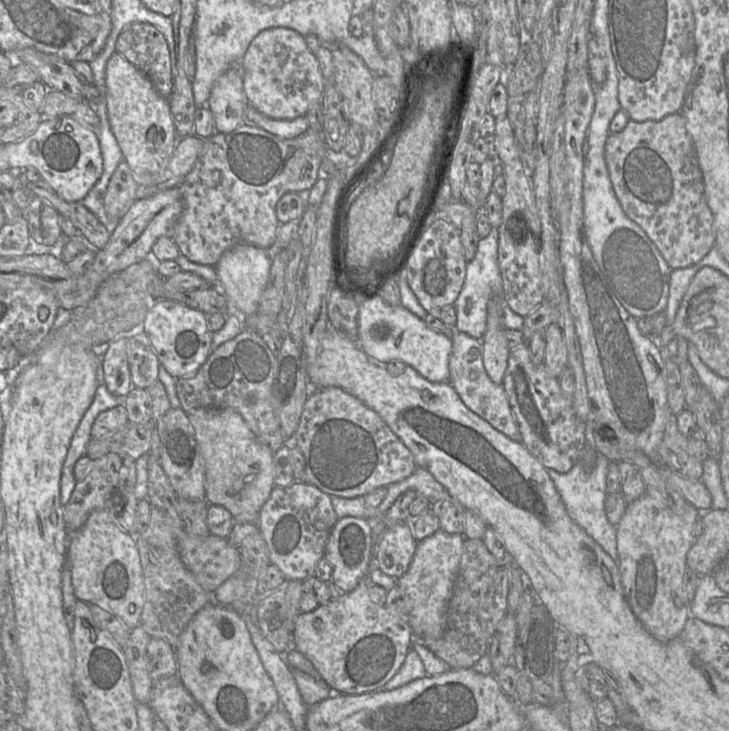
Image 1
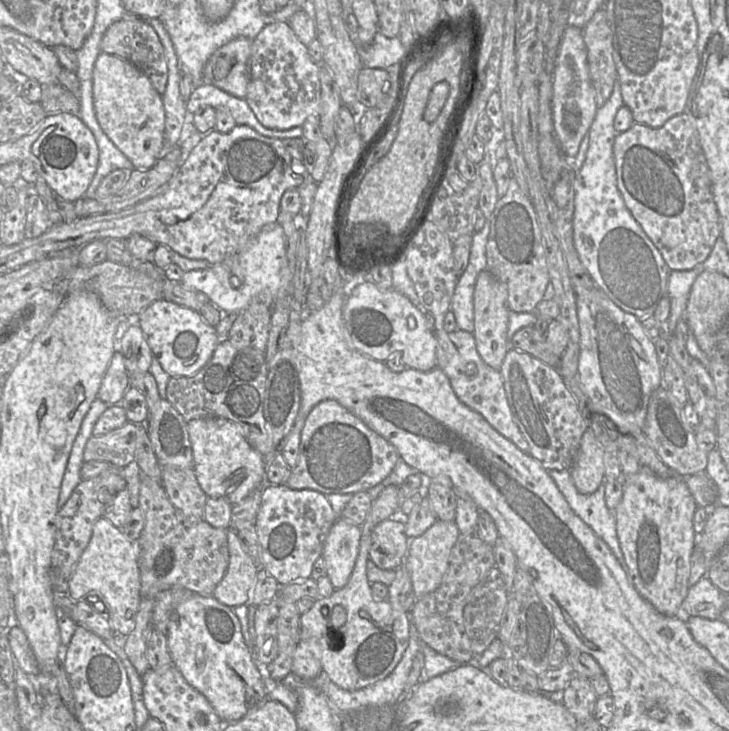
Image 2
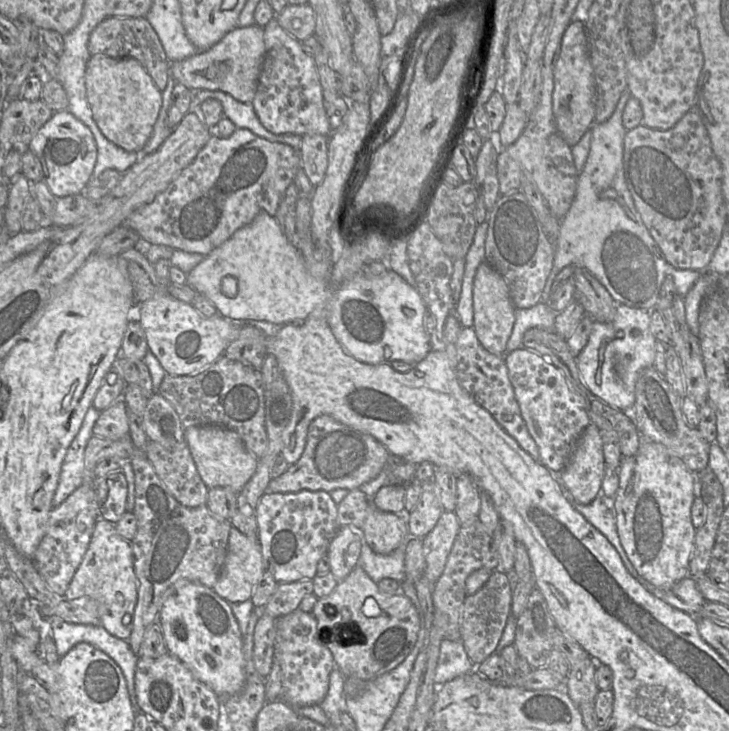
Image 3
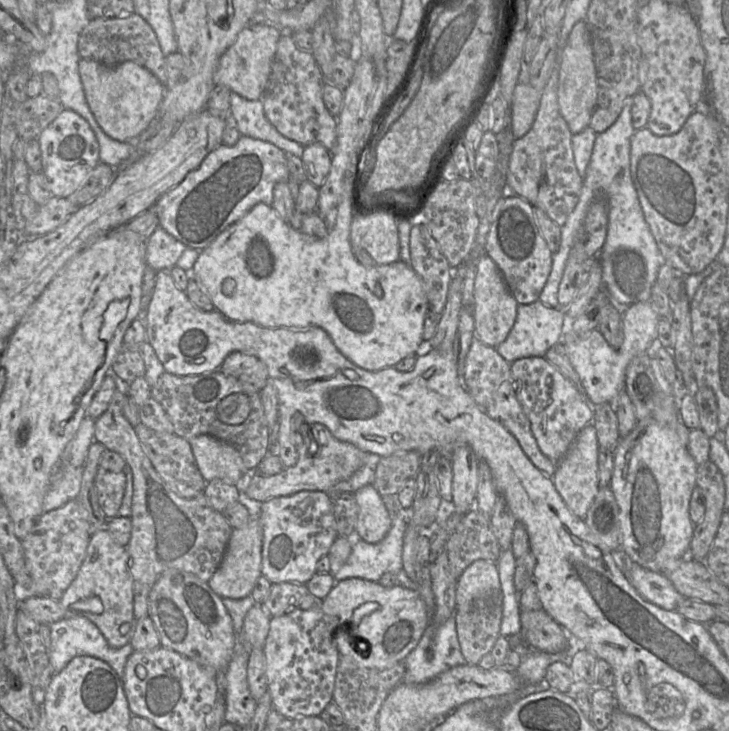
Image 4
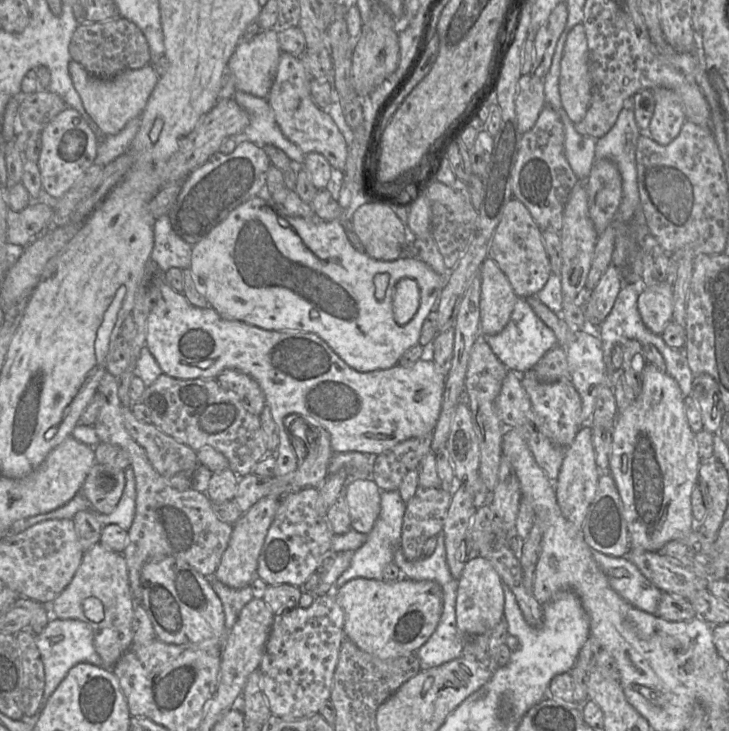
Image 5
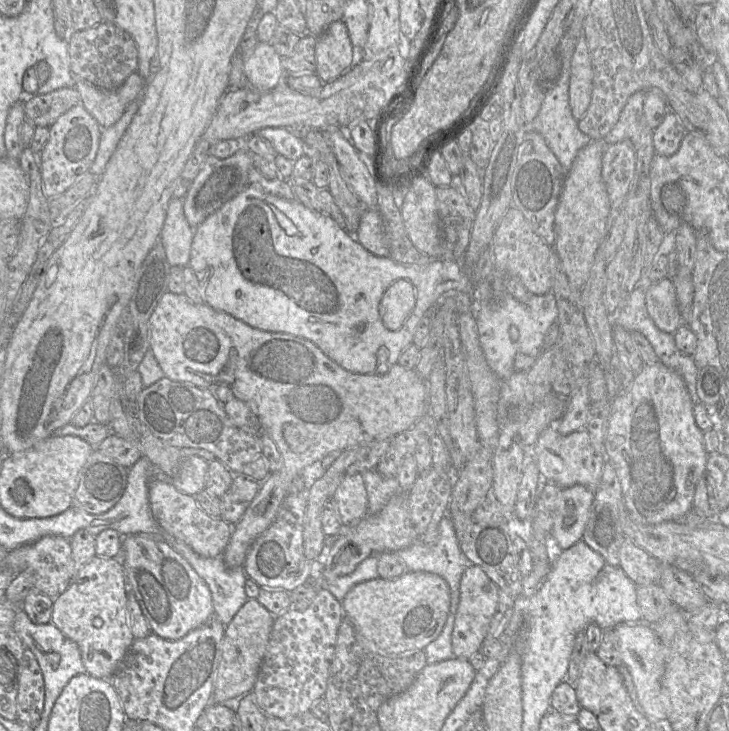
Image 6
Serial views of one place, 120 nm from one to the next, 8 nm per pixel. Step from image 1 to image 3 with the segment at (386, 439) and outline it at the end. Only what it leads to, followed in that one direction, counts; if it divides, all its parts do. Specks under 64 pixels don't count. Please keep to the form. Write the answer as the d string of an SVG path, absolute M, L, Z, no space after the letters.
M321 415L313 419L308 427L306 444L300 459L289 465L282 475L271 479L266 492L358 489L384 469L390 456L387 448L372 435L354 430L329 415Z

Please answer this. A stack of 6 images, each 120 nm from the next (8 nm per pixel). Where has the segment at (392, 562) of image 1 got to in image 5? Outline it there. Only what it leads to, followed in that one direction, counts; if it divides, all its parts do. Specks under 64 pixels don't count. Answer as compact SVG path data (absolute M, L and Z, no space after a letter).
M357 479L348 482L344 489L351 528L368 535L373 529L381 510L381 490L372 479Z

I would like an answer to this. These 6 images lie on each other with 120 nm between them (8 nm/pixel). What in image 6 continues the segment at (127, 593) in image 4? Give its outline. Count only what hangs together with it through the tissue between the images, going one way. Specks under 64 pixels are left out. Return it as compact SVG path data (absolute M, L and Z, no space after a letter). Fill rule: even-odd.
M95 555L85 563L75 573L67 589L54 598L51 622L66 638L78 645L87 674L95 678L111 680L134 641L128 625L126 574L120 558L105 558ZM94 618L101 619L100 627L94 626Z

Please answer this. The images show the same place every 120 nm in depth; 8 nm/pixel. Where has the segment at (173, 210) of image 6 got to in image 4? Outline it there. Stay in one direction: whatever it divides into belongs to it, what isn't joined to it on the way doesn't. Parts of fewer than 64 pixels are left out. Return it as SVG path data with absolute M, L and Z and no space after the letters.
M158 225L146 241L146 263L156 271L171 269L186 248Z

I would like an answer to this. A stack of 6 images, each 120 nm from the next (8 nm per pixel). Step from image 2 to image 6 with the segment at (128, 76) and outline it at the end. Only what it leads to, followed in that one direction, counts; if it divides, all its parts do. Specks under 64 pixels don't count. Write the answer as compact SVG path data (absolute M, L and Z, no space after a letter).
M138 72L132 73L119 88L111 91L99 89L82 79L74 81L80 104L102 129L114 125L145 89L145 81Z

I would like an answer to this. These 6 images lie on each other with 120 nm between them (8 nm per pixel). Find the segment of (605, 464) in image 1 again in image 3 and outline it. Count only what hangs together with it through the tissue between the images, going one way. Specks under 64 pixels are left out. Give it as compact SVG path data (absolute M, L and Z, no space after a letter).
M550 471L553 478L559 484L561 491L567 501L576 509L591 525L597 528L607 539L608 541L614 546L616 551L621 557L621 560L627 569L627 571L651 594L658 595L659 592L665 590L659 590L642 578L631 562L629 561L621 543L619 540L619 536L617 533L617 526L616 526L616 517L615 511L613 507L613 499L607 498L602 489L599 490L598 494L596 495L595 499L587 504L583 505L575 501L572 494L566 488L561 473L556 471Z

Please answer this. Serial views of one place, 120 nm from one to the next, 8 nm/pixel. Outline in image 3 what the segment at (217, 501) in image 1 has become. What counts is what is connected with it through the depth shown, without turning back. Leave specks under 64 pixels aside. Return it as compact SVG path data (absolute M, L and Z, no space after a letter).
M216 425L191 426L185 430L185 441L208 488L225 487L238 494L256 471L259 458L246 448L232 429Z

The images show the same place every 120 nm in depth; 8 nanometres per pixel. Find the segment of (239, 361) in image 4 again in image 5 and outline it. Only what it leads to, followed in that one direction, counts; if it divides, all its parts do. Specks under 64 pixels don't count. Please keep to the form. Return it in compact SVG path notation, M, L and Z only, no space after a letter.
M225 369L216 379L222 388L237 394L247 411L260 416L266 403L265 395L256 380L236 369Z

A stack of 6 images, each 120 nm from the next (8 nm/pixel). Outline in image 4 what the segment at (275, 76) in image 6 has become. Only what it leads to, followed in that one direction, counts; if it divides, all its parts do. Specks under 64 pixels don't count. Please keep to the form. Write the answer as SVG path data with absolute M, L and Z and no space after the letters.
M268 24L254 31L245 27L238 34L235 42L220 57L213 76L214 85L226 86L231 92L247 100L261 99L281 35L282 32Z

